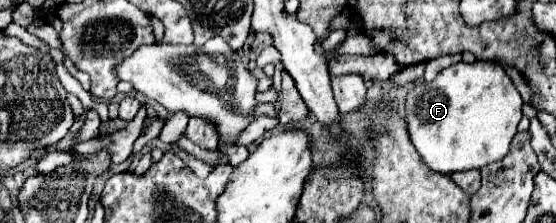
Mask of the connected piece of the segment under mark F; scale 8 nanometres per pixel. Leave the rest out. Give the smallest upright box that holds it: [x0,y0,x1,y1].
[406,62,522,172]

